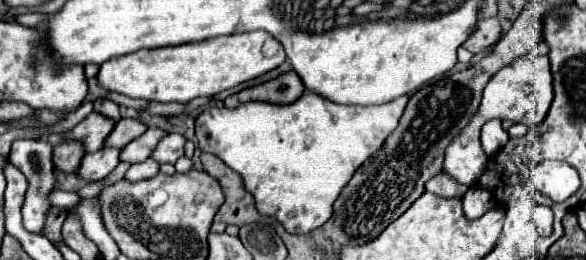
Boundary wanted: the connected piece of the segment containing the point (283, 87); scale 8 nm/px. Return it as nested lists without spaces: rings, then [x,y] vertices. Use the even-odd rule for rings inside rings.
[[[289,71],[273,81],[267,81],[263,85],[255,85],[249,89],[243,89],[237,95],[231,95],[225,99],[225,107],[235,109],[243,103],[249,101],[265,101],[265,103],[275,103],[275,105],[287,105],[297,101],[305,91],[305,85],[301,77],[295,71]]]

